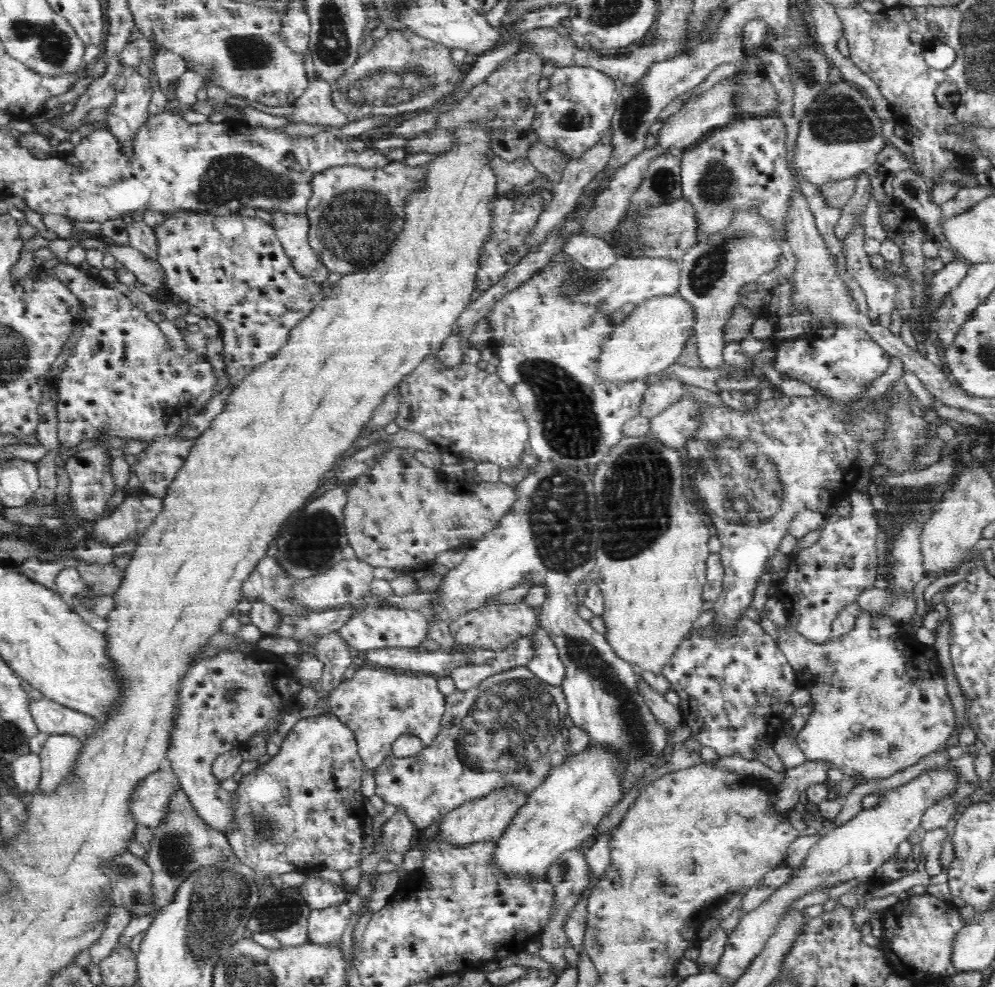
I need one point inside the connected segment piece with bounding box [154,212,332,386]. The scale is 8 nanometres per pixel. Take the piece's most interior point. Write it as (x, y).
(235, 269)

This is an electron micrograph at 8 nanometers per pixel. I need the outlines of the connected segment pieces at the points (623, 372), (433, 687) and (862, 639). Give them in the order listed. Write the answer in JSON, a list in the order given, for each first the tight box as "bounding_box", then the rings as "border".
[{"bounding_box":[598,294,696,383],"border":[[[679,294],[643,300],[616,325],[610,340],[604,342],[598,362],[600,377],[619,383],[661,374],[676,362],[688,340],[695,336],[696,319],[696,307]]]},{"bounding_box":[330,664,447,772],"border":[[[362,664],[349,681],[340,683],[330,692],[332,713],[354,731],[359,755],[370,772],[376,772],[384,758],[393,754],[393,744],[399,736],[416,734],[422,739],[424,748],[436,740],[447,708],[447,698],[438,690],[438,679],[438,676],[432,674],[409,674]]]},{"bounding_box":[776,610,955,780],"border":[[[860,610],[860,614],[852,631],[840,638],[831,638],[829,643],[825,643],[824,645],[816,645],[810,642],[804,636],[798,634],[796,629],[790,624],[786,628],[777,628],[777,631],[778,640],[776,642],[786,655],[790,665],[794,667],[796,679],[798,679],[798,686],[804,687],[812,693],[813,712],[810,714],[808,721],[806,721],[801,731],[796,733],[798,745],[806,753],[808,760],[828,760],[832,763],[832,768],[838,768],[838,770],[842,770],[844,774],[856,780],[880,779],[892,776],[895,772],[900,772],[916,764],[927,754],[934,752],[934,749],[937,749],[954,733],[955,712],[946,692],[946,683],[942,676],[941,667],[935,651],[932,647],[920,644],[910,633],[904,632],[902,627],[892,621],[892,618],[876,615],[870,616],[868,613]]]}]

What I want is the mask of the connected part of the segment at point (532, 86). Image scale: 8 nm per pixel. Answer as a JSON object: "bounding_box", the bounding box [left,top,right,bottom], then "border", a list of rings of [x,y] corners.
{"bounding_box":[436,45,544,162],"border":[[[532,45],[522,46],[520,52],[511,56],[503,65],[490,73],[490,77],[476,86],[459,106],[450,112],[438,116],[436,129],[456,131],[474,125],[482,127],[487,133],[491,152],[506,160],[514,162],[516,158],[526,158],[529,148],[538,142],[537,134],[532,129],[536,102],[540,100],[539,81],[542,77],[544,59]]]}

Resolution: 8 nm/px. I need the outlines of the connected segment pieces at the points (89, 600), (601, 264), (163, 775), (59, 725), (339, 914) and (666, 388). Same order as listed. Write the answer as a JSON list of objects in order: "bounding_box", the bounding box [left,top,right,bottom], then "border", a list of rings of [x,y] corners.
[{"bounding_box":[77,564,125,605],"border":[[[81,564],[77,569],[88,592],[80,592],[82,605],[94,605],[101,597],[112,597],[121,586],[125,571],[114,569],[114,564]]]},{"bounding_box":[563,233,618,271],"border":[[[582,233],[570,237],[564,246],[563,254],[572,258],[576,264],[593,271],[610,268],[618,255],[604,238]]]},{"bounding_box":[132,769,182,827],"border":[[[174,769],[158,771],[148,776],[134,790],[132,813],[138,824],[152,827],[160,826],[170,812],[170,800],[174,794],[182,792],[180,777]]]},{"bounding_box":[28,697,98,740],"border":[[[28,697],[28,709],[35,720],[38,730],[51,735],[54,733],[68,733],[80,740],[88,733],[95,731],[98,720],[92,716],[67,708],[54,700],[42,698],[34,700]]]},{"bounding_box":[308,902,353,943],"border":[[[348,902],[329,907],[312,909],[308,920],[310,943],[340,943],[353,912]]]},{"bounding_box":[639,377,686,418],"border":[[[671,377],[652,382],[644,394],[639,414],[650,418],[660,414],[669,404],[682,398],[686,390],[686,386],[680,380]]]}]

